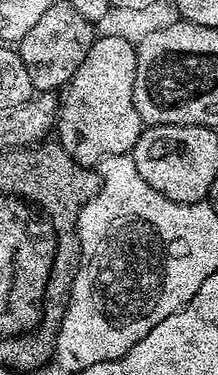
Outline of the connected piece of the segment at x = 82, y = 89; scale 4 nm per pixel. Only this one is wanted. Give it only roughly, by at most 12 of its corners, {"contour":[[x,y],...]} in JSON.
{"contour":[[97,35],[60,105],[58,143],[99,166],[131,153],[136,44]]}

